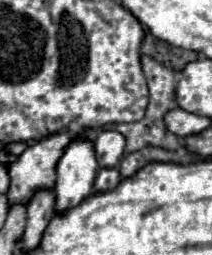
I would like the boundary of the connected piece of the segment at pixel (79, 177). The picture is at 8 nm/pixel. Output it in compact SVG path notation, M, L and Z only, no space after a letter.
M87 137L71 141L63 157L57 163L55 183L55 213L77 207L93 193L93 181L97 177L97 159L93 141Z

